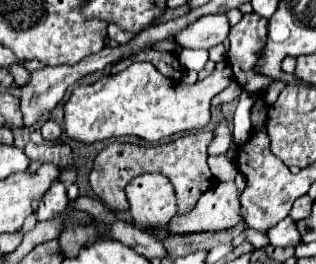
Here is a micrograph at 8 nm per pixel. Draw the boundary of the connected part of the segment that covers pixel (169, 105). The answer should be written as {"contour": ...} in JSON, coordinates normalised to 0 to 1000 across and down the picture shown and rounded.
{"contour":[[[715,231],[684,239],[671,284],[614,322],[576,322],[519,292],[481,239],[418,239],[399,269],[329,284],[291,322],[247,322],[203,390],[203,496],[266,549],[380,511],[430,511],[462,534],[639,489],[665,466],[665,375],[734,314],[734,261]]]}

